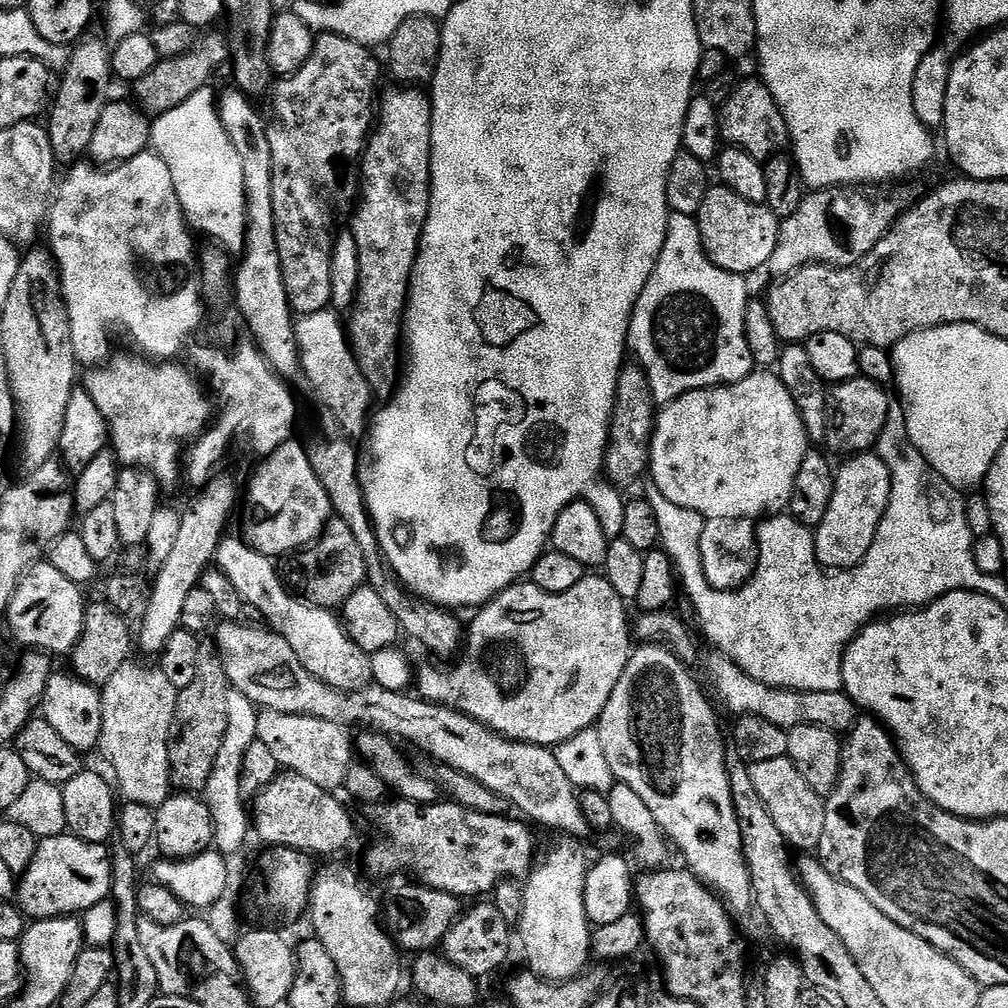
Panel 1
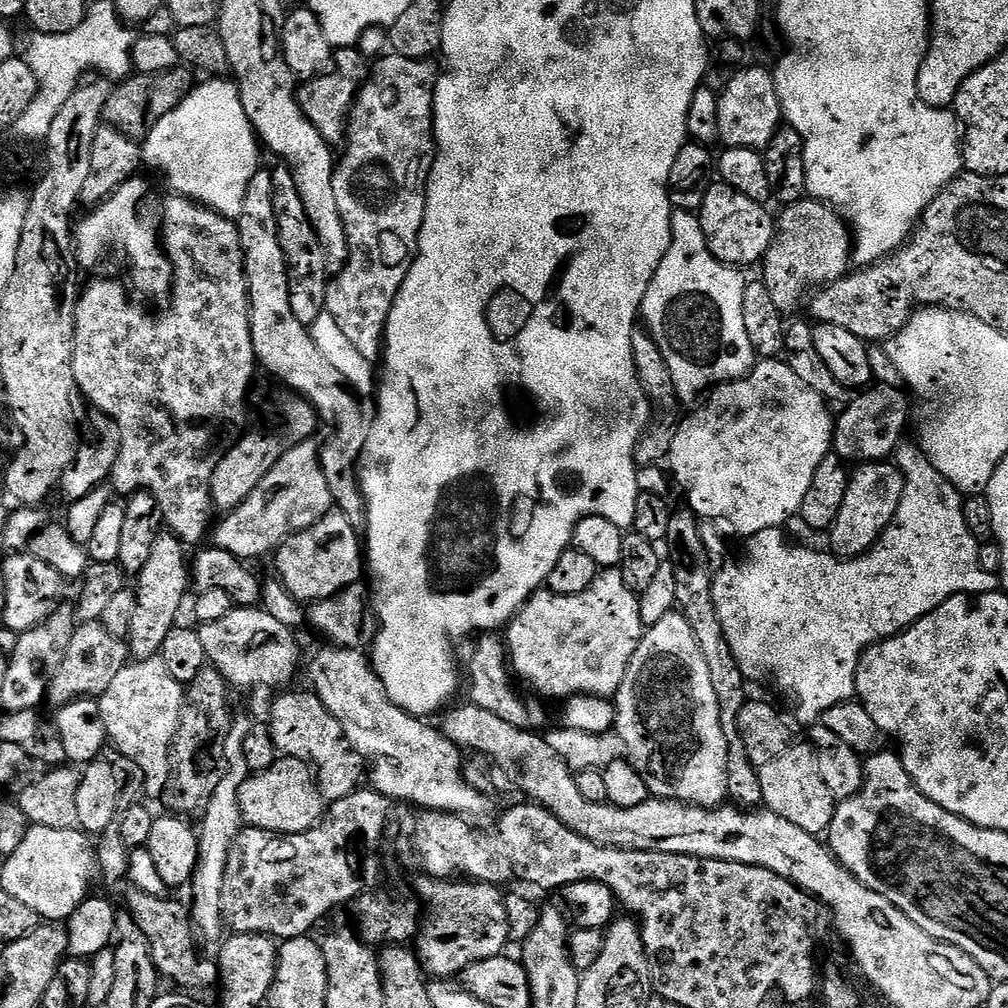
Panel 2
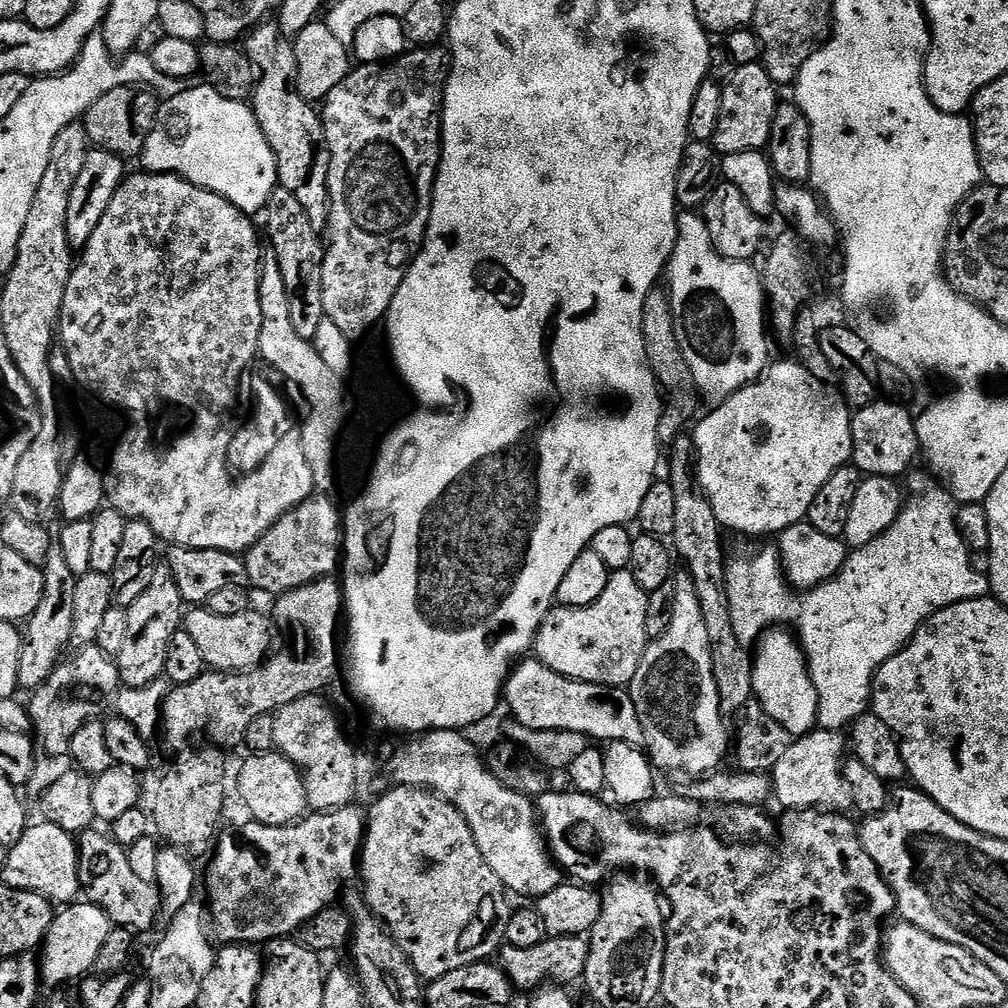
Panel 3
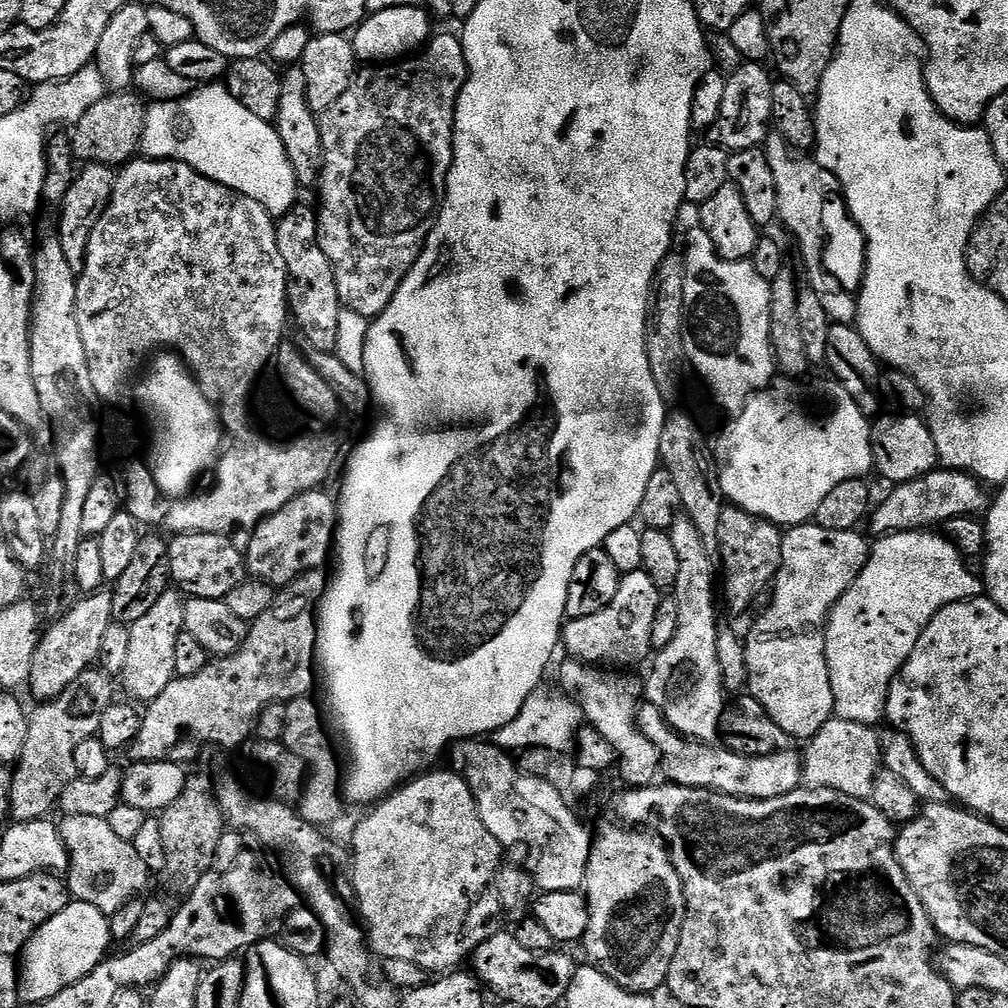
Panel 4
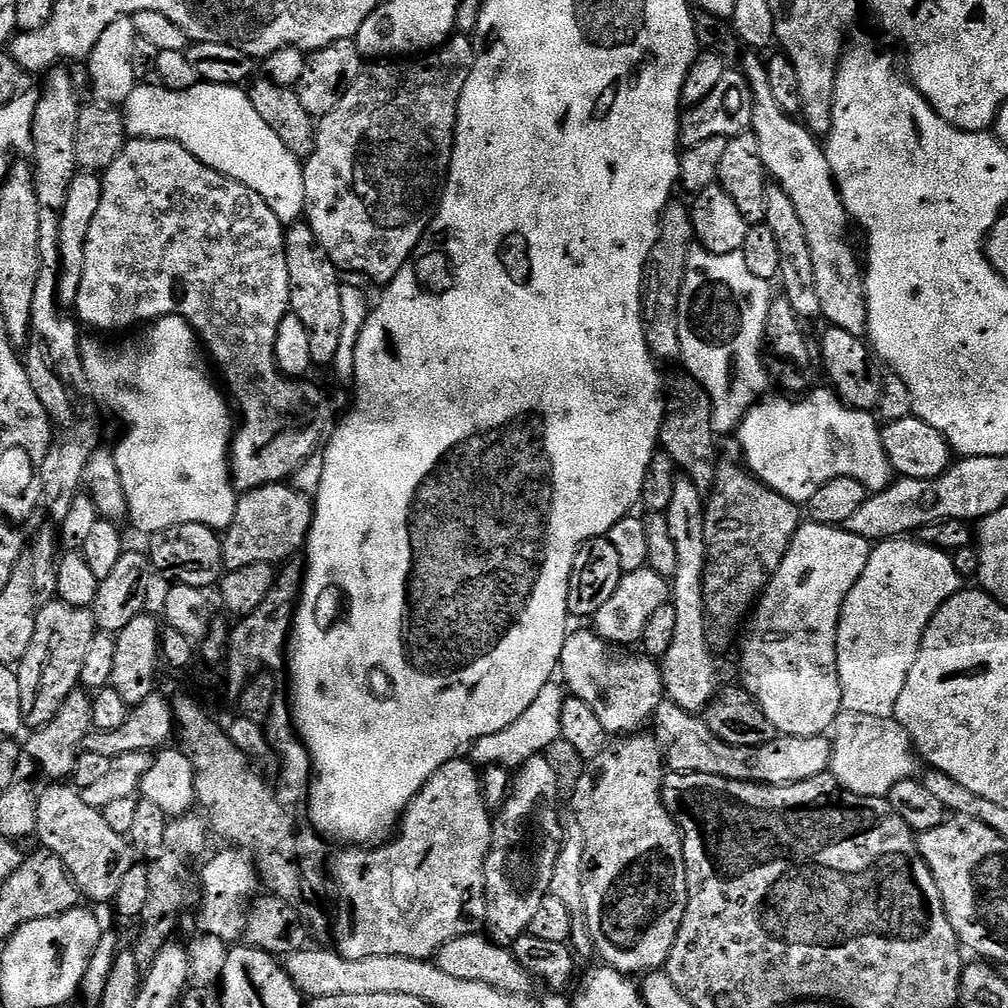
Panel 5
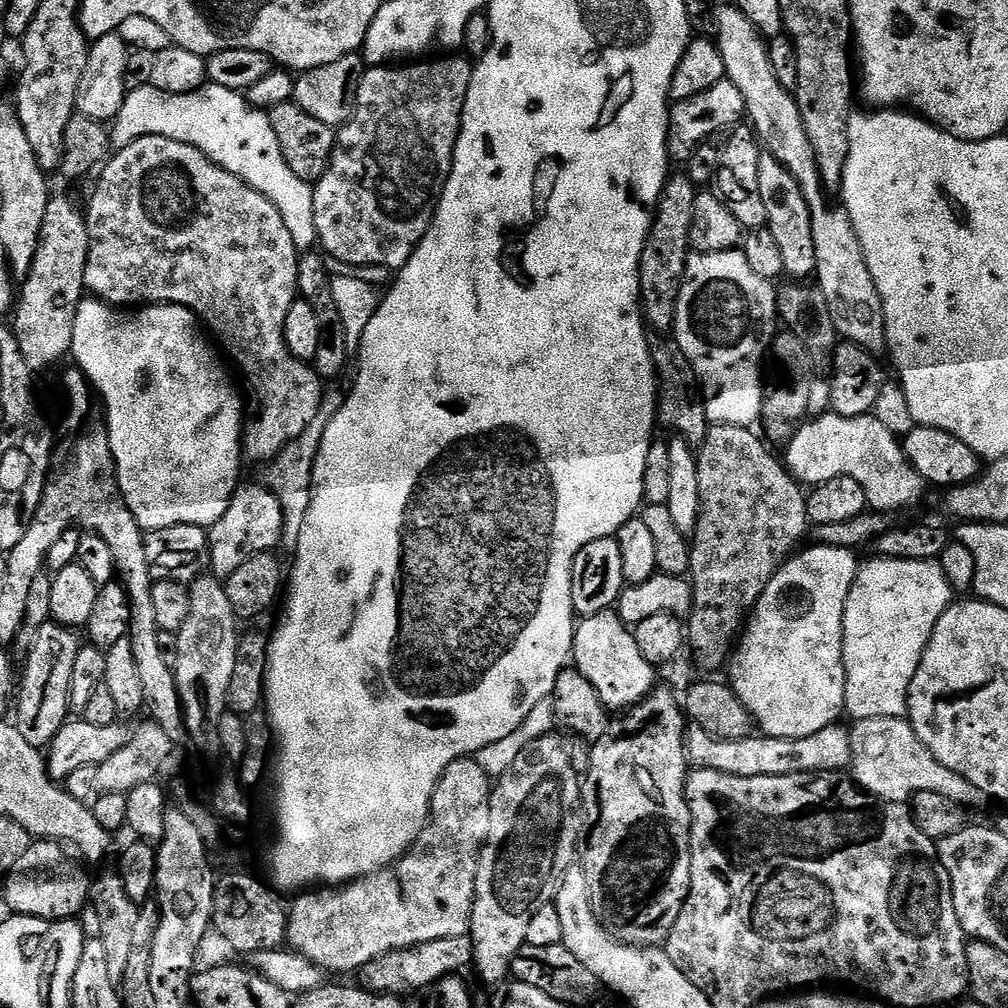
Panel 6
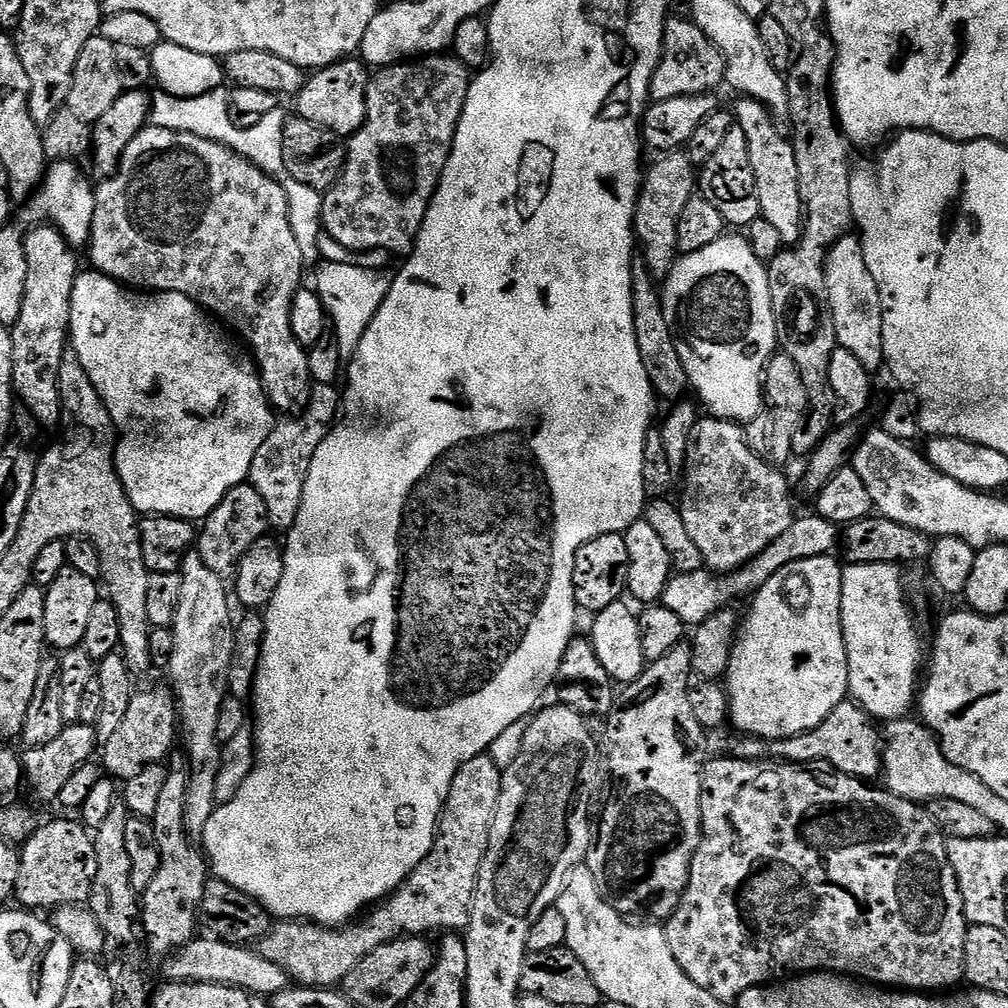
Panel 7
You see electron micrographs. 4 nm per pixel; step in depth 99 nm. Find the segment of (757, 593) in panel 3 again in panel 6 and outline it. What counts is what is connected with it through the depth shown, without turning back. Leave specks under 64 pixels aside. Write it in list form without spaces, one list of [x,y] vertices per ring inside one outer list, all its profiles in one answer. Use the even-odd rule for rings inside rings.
[[[873,558],[859,565],[856,573],[856,581],[846,598],[846,610],[844,611],[844,641],[842,642],[842,658],[846,670],[846,698],[844,699],[844,712],[852,715],[853,721],[866,718],[904,718],[908,714],[908,695],[910,694],[910,682],[914,682],[914,674],[922,662],[922,654],[934,634],[934,626],[938,626],[938,618],[954,603],[954,593],[950,582],[946,582],[946,574],[942,570],[939,559],[910,561],[893,560],[885,558]]]

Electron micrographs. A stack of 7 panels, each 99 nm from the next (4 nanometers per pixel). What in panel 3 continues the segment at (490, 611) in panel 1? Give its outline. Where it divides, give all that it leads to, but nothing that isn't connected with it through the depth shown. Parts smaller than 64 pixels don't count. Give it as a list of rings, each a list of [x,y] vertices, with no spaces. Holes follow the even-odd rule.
[[[613,571],[606,582],[606,590],[602,590],[602,598],[598,598],[598,602],[581,608],[553,607],[536,632],[535,659],[540,660],[550,670],[570,677],[571,680],[604,684],[607,688],[631,685],[650,643],[646,634],[647,605],[648,593],[642,586],[638,586],[632,571]]]

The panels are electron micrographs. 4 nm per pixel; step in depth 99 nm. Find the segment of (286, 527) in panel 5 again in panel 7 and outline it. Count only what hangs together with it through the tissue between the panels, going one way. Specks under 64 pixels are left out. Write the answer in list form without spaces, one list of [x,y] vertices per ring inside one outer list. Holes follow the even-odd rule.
[[[245,482],[234,486],[226,498],[222,498],[220,505],[203,520],[202,527],[198,532],[198,551],[202,562],[214,570],[214,574],[225,578],[235,577],[236,565],[269,531],[268,514],[265,502],[262,500],[262,494],[254,488],[252,483]]]

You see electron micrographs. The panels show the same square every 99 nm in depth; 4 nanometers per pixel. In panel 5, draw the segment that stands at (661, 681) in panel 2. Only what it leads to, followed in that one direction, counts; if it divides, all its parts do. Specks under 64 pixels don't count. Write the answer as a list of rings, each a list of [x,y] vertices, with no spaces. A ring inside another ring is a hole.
[[[687,478],[674,482],[674,494],[670,498],[667,518],[670,522],[670,535],[678,553],[678,574],[670,580],[670,602],[678,610],[674,629],[674,642],[662,657],[664,691],[667,699],[673,700],[682,710],[703,713],[712,697],[725,687],[724,664],[719,655],[709,648],[706,642],[708,627],[704,621],[704,567],[708,561],[706,554],[706,500]]]

